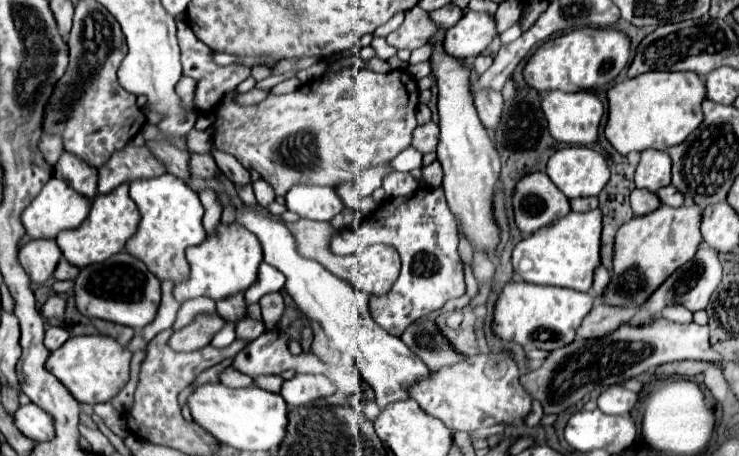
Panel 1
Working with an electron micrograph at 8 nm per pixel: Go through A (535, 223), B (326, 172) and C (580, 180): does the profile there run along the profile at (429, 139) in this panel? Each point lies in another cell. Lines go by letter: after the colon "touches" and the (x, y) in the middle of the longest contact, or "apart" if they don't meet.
A: apart
B: touches (412, 135)
C: apart

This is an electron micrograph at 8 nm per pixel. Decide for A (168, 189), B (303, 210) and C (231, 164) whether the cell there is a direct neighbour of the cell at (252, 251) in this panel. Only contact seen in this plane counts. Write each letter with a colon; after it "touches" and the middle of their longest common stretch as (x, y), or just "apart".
A: touches (186, 259)
B: apart
C: apart

